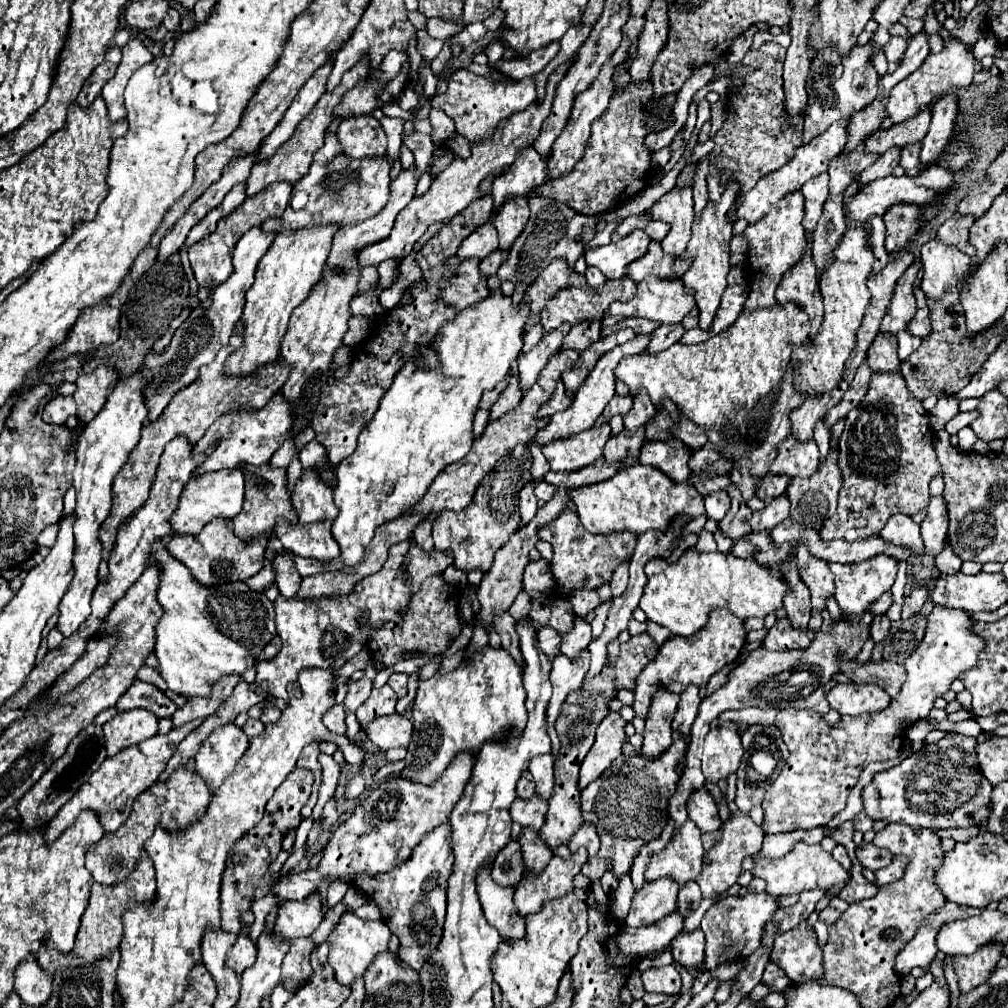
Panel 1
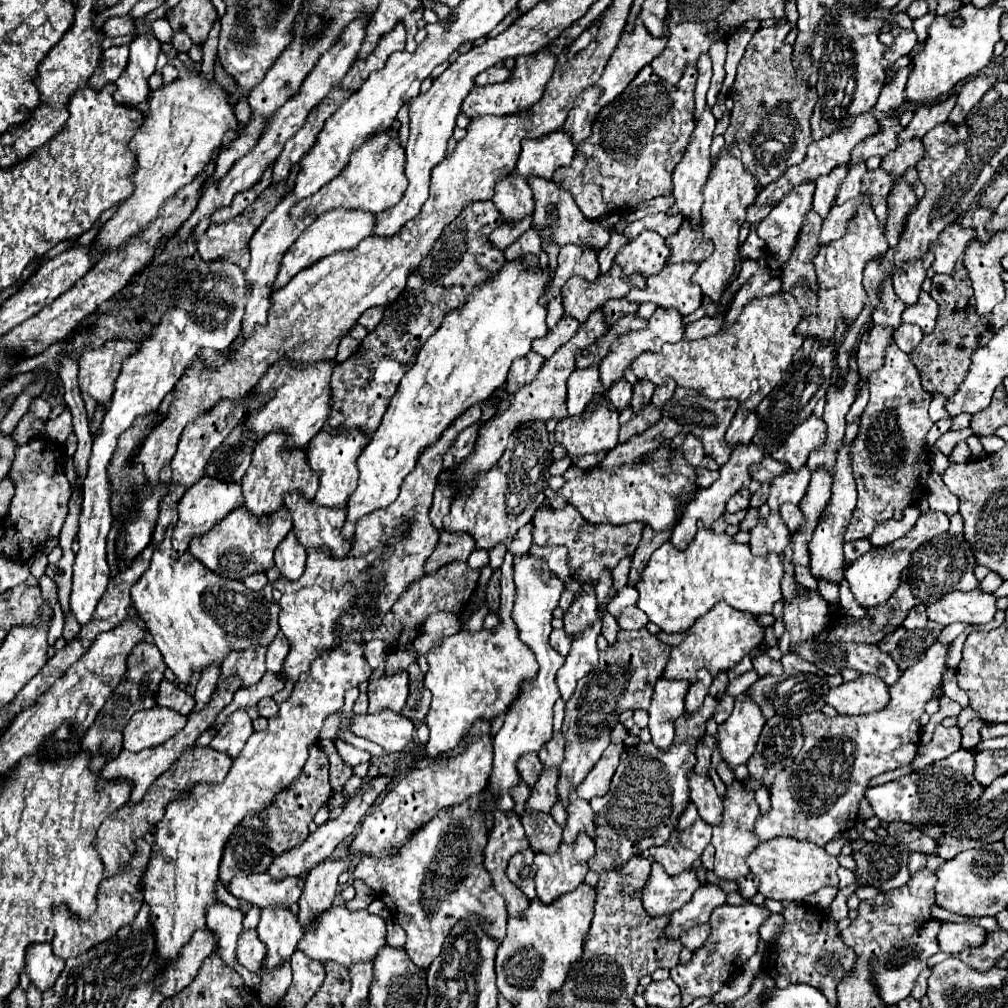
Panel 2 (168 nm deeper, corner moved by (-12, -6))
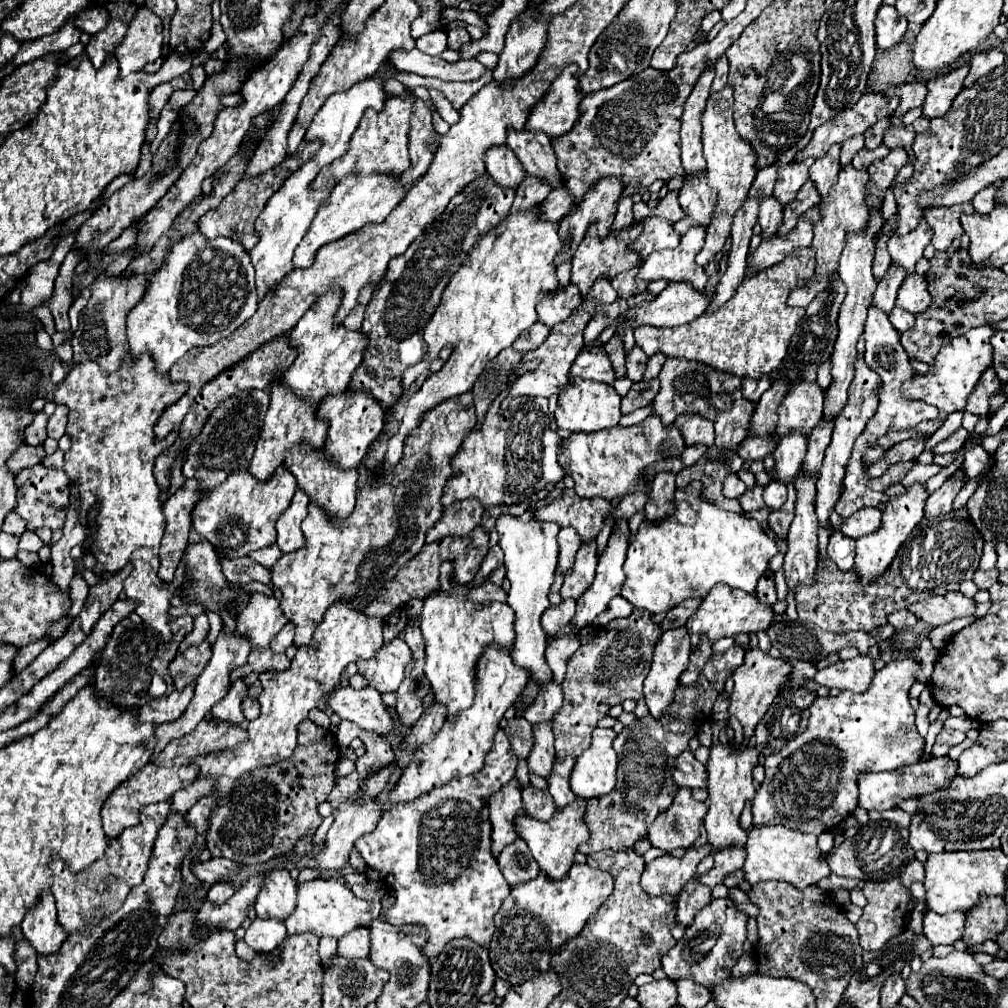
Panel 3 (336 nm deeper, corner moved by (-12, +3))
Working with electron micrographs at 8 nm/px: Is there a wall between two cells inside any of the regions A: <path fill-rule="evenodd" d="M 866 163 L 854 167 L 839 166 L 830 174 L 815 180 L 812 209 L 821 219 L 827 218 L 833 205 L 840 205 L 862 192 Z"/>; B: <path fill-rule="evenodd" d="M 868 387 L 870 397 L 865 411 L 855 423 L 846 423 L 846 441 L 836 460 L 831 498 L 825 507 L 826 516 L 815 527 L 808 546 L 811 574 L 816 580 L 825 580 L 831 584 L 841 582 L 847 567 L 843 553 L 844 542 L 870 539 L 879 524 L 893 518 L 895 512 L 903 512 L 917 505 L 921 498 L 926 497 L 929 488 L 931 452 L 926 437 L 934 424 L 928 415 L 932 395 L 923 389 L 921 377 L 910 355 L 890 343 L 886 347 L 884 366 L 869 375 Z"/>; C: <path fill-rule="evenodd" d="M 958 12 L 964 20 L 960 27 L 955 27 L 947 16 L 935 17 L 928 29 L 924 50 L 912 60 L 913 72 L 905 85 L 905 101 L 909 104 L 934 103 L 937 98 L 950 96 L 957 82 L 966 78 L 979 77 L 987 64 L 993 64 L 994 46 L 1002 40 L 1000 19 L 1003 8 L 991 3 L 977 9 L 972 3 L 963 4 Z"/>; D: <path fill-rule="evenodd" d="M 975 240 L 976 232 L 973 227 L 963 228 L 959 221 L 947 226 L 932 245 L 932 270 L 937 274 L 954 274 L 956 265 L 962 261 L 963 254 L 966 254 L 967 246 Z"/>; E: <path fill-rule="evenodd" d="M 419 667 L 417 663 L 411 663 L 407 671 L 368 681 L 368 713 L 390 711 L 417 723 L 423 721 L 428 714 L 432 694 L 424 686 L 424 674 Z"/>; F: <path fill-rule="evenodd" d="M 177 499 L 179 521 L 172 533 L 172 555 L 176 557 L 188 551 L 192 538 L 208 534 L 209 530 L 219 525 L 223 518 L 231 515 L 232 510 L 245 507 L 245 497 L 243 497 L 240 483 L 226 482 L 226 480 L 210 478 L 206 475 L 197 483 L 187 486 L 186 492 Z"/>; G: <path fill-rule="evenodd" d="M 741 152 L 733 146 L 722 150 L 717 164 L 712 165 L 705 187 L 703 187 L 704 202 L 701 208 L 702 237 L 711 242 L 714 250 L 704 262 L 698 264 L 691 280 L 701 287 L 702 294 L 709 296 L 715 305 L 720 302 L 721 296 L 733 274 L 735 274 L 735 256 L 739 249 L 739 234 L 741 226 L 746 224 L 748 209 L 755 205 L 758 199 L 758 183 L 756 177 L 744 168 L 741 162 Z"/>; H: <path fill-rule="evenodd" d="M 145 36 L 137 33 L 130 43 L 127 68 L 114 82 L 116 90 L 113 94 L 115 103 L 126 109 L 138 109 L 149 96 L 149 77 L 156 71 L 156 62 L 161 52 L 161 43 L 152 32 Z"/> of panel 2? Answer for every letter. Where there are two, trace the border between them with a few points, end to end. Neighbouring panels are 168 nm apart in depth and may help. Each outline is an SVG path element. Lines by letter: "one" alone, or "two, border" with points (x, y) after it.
A: two, border (849, 167), (835, 196), (835, 204)
B: two, border (859, 420), (857, 432), (848, 452), (855, 480), (856, 499), (844, 529), (844, 541)
C: one
D: one
E: two, border (407, 671), (407, 698), (400, 712)
F: one
G: one
H: one

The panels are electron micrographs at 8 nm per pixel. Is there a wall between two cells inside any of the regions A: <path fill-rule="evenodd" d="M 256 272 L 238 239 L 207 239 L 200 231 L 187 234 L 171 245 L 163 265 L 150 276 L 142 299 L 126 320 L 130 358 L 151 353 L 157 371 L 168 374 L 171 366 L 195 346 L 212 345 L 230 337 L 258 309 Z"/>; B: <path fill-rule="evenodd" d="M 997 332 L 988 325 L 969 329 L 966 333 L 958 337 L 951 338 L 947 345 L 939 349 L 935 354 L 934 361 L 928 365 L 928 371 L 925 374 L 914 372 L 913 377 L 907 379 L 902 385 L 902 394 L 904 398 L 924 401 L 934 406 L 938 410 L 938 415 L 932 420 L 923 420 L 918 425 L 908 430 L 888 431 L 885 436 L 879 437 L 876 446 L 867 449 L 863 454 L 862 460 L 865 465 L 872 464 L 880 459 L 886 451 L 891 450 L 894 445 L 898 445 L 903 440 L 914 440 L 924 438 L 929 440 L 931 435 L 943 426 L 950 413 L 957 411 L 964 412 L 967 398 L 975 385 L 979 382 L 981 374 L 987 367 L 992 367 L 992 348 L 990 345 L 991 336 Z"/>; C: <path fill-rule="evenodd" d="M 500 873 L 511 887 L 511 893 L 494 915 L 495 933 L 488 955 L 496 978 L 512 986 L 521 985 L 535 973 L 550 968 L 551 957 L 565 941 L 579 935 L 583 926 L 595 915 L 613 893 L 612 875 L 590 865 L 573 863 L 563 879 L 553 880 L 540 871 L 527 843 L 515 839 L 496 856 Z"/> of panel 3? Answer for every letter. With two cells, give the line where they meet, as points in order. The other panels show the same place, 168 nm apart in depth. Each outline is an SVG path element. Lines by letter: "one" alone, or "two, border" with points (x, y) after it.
A: one
B: one
C: two, border (540, 872), (533, 878), (522, 880), (511, 887)

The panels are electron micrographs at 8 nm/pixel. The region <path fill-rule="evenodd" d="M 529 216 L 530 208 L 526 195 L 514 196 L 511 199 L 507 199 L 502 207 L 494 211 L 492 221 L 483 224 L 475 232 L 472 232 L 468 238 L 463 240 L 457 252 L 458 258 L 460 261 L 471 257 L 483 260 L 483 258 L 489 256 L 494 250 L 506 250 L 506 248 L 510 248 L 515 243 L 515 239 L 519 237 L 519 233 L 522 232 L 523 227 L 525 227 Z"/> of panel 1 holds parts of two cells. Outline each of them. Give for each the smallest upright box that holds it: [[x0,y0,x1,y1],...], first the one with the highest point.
[[492,195,530,250],[457,221,499,261]]

